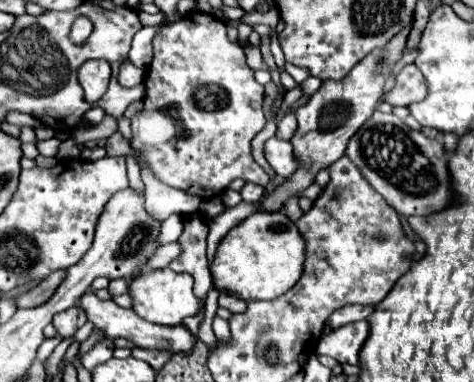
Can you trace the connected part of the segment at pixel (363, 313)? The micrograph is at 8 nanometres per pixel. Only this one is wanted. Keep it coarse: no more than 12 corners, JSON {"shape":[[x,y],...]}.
{"shape":[[349,305],[328,319],[332,329],[367,319],[373,305]]}

